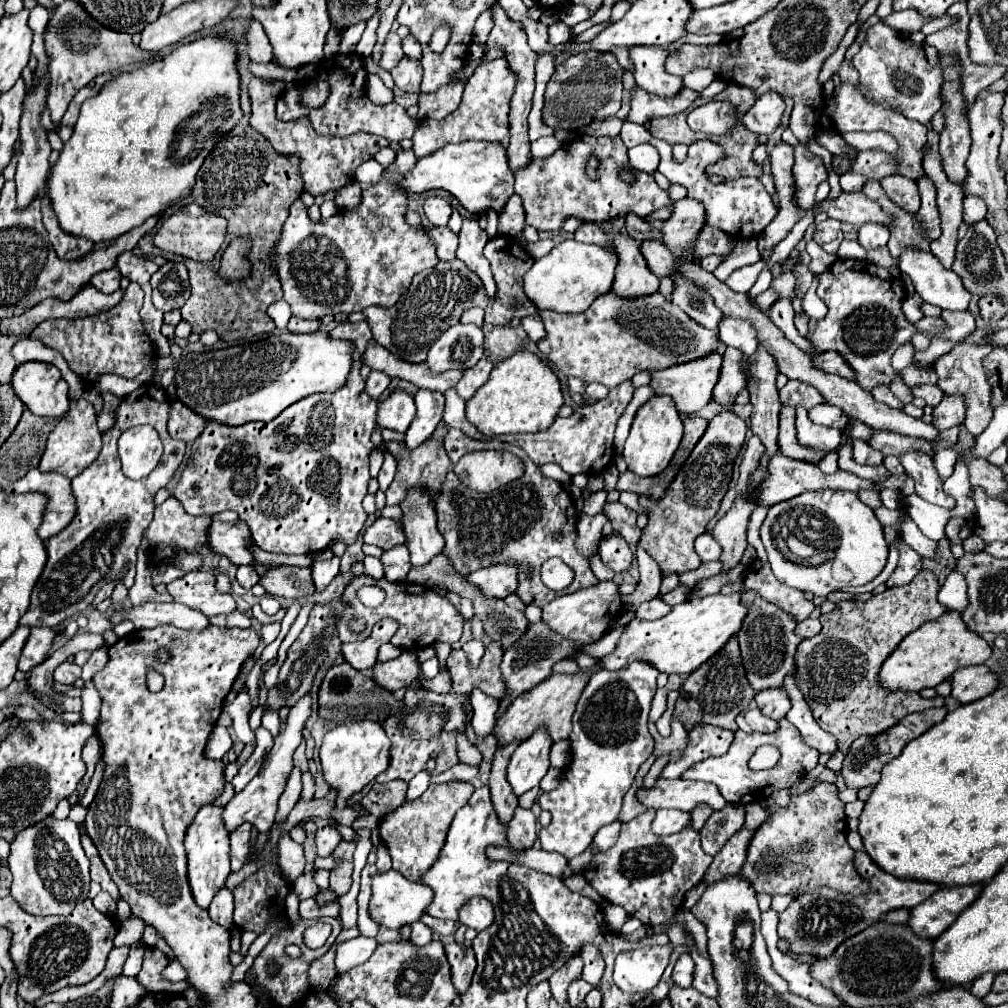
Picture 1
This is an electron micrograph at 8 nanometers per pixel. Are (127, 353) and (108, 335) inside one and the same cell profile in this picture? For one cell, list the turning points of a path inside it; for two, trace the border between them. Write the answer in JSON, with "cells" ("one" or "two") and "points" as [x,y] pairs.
{"cells":"one","points":[[121,342]]}

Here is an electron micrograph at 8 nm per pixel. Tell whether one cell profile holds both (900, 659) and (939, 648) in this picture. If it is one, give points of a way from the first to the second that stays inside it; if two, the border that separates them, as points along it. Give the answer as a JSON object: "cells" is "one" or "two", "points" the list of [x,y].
{"cells":"one","points":[[937,646]]}

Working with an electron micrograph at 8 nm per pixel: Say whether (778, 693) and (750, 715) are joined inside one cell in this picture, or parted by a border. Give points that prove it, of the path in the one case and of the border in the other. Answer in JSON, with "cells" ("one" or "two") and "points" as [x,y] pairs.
{"cells":"two","points":[[753,704],[756,707],[759,707],[759,710],[765,716],[768,716],[769,718],[772,718],[773,720],[776,720],[779,723]]}

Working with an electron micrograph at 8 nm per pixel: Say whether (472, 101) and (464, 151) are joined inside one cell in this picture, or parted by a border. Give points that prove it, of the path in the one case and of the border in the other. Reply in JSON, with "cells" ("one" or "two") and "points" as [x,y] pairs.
{"cells":"two","points":[[418,159],[434,154],[447,144],[458,144],[459,142],[471,140],[496,141],[496,143],[501,143],[506,147]]}

